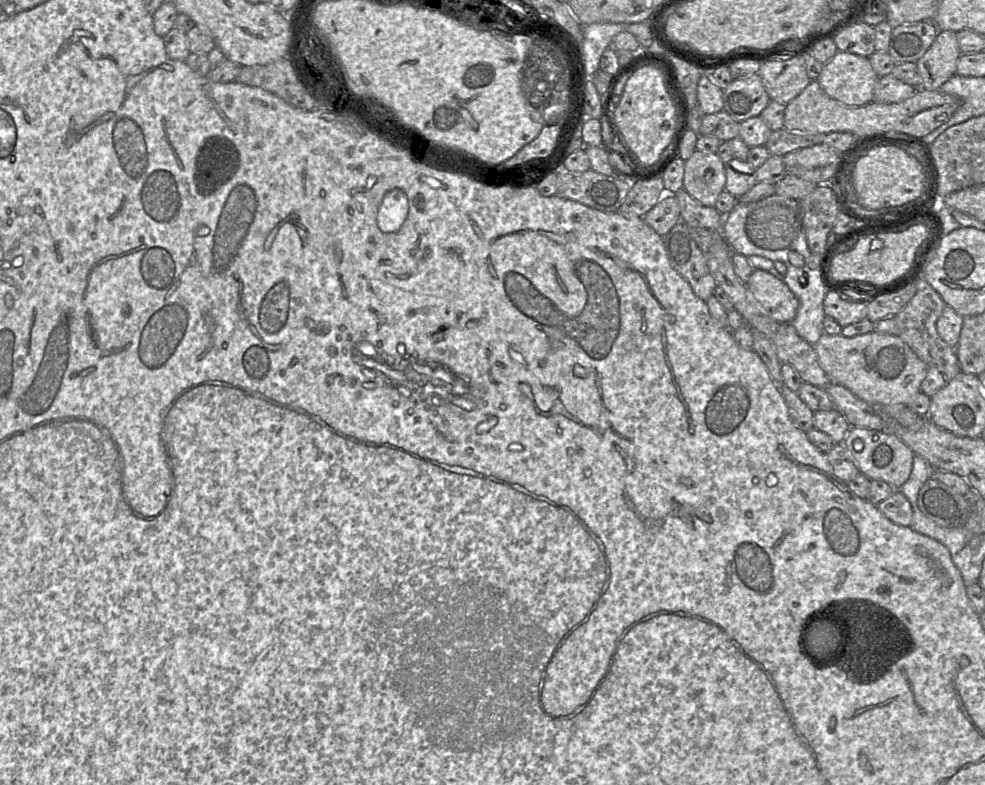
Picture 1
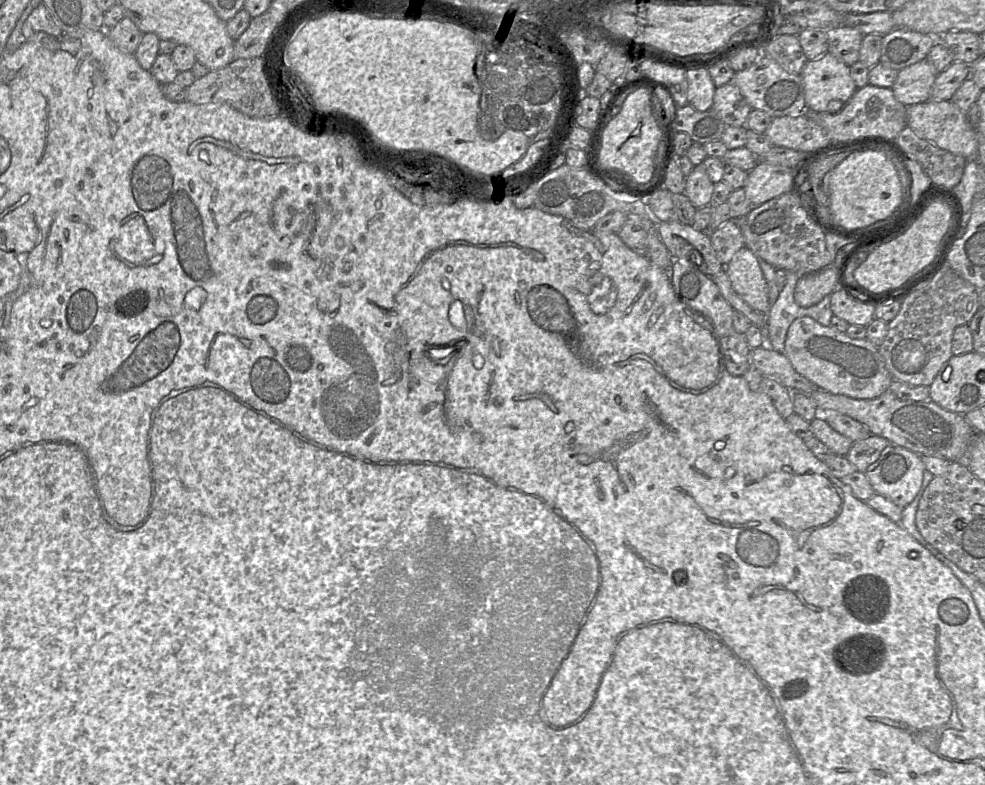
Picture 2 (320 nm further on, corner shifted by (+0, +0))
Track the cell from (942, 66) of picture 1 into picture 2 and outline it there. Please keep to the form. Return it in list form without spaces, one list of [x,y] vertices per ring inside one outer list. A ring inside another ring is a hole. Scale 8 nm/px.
[[[927,58],[899,70],[891,87],[895,98],[905,106],[928,101],[938,73]]]

